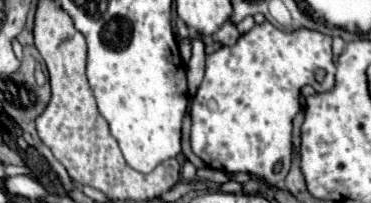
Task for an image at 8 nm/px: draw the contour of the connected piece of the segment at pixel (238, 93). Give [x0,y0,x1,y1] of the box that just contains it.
[191,22,335,186]

